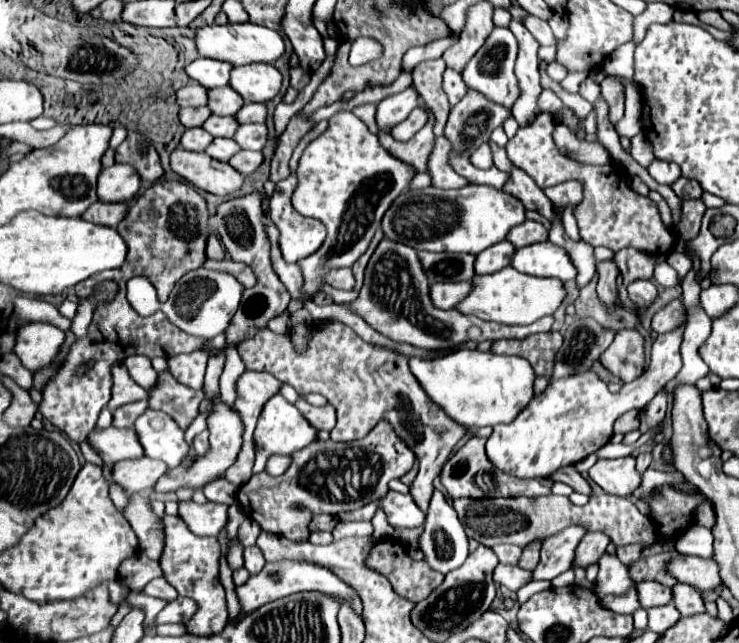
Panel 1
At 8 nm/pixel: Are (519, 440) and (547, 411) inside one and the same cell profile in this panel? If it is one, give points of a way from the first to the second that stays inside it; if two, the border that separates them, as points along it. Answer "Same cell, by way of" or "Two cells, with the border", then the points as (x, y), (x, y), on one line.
Same cell, by way of (531, 424)

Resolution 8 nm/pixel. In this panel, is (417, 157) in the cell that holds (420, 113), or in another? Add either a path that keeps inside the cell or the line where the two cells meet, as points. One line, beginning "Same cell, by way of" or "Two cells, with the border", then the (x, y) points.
Two cells, with the border (389, 132), (396, 141), (409, 141), (419, 130), (422, 130), (428, 124), (428, 111)

